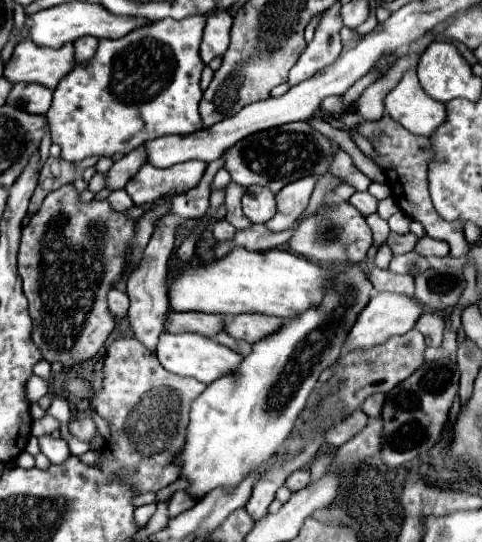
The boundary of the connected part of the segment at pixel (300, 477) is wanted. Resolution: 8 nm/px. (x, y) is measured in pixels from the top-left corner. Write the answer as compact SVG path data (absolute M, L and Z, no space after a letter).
M299 469L299 471L295 471L295 473L285 481L285 487L287 487L289 491L299 491L299 489L307 487L309 479L311 479L309 469Z

